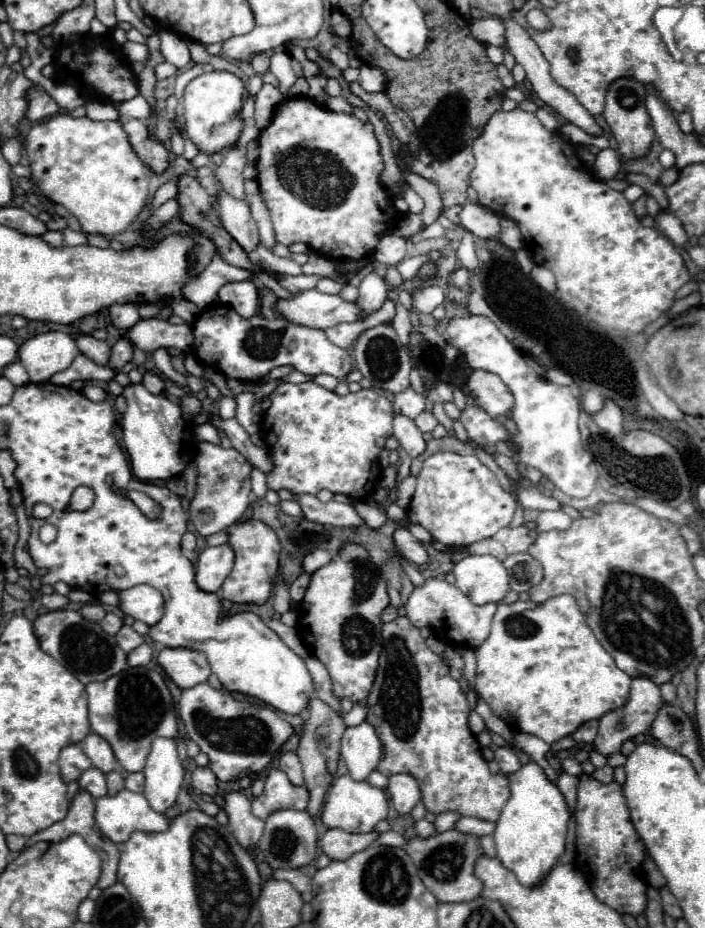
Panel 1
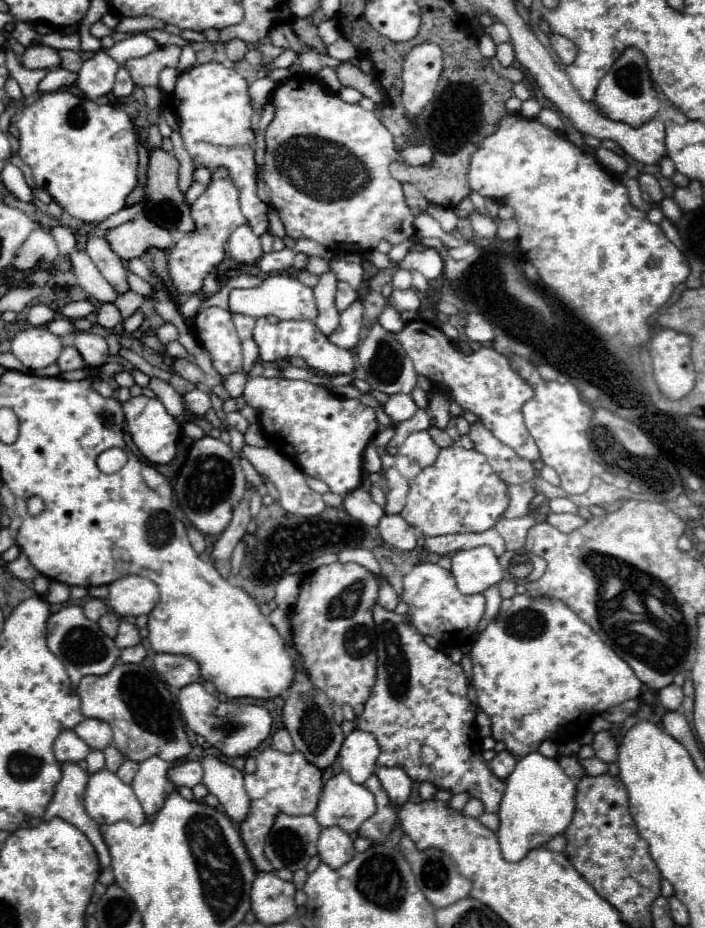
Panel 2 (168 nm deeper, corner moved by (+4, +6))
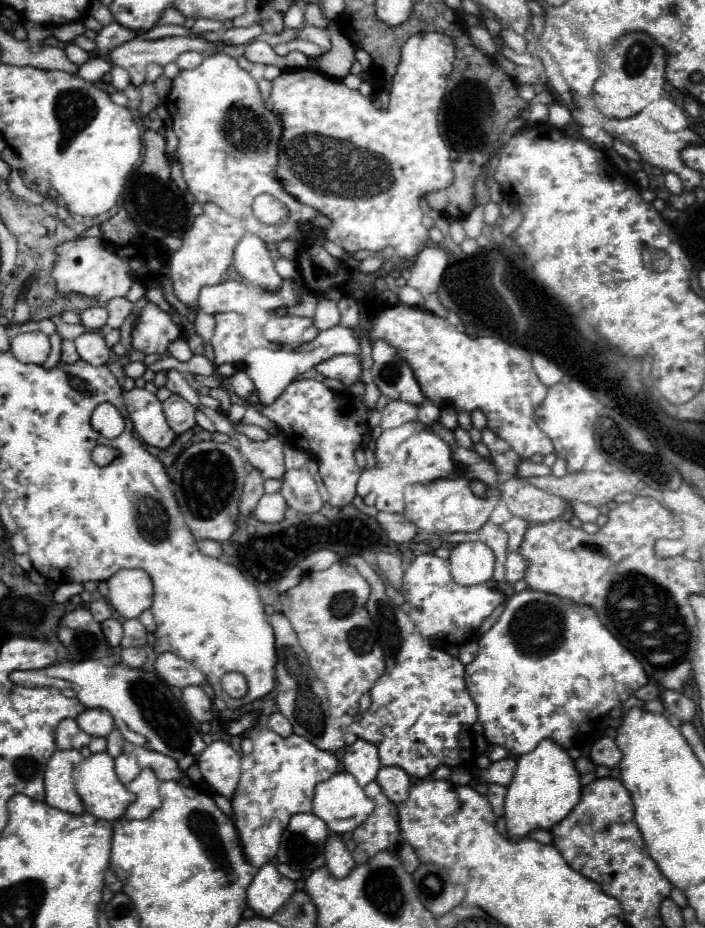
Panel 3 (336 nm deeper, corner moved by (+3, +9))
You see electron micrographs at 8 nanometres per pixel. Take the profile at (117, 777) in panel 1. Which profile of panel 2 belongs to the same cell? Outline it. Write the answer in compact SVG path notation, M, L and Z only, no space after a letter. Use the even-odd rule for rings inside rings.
M109 745L103 753L105 753L105 767L107 767L111 773L115 773L115 771L121 767L121 763L123 763L123 755L121 755L113 745Z

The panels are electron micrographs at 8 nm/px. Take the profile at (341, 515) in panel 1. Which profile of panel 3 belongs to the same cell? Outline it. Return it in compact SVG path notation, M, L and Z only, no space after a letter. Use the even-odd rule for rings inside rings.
M288 470L282 480L282 496L290 508L302 514L314 514L324 506L316 482L306 470Z

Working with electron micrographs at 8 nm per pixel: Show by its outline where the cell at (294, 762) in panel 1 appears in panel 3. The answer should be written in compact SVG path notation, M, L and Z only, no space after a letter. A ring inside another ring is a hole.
M274 712L274 714L270 716L268 726L270 726L274 732L278 732L280 736L290 736L290 734L292 734L292 726L290 726L290 722L288 722L286 716L282 716L280 712Z

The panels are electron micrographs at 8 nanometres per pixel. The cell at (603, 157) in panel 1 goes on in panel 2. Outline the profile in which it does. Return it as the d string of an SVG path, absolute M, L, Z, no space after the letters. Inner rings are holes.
M599 147L599 149L595 151L595 155L597 155L599 163L601 163L607 171L611 171L611 173L615 173L615 175L623 175L623 173L625 173L627 161L625 161L621 155L617 155L615 151L609 151L609 149Z

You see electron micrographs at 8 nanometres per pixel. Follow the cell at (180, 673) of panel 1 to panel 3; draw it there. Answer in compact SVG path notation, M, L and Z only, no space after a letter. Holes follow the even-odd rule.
M172 652L160 654L156 658L154 668L166 684L176 686L176 688L202 686L206 682L206 676L198 668L194 668L194 664L190 664L188 660L182 660L180 656L176 656Z

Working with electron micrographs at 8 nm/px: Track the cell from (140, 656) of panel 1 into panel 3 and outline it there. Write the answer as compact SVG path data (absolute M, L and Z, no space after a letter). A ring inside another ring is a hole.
M124 648L122 650L122 662L130 668L142 668L146 662L146 650L144 648Z

